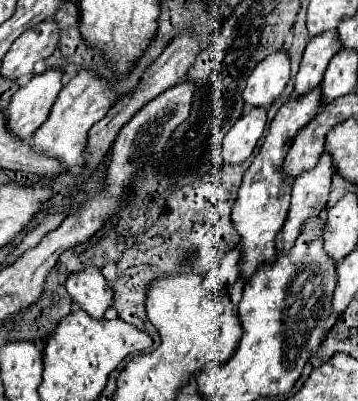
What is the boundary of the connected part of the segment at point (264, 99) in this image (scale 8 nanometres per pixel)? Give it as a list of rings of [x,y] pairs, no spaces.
[[[284,51],[268,55],[250,73],[242,99],[246,107],[270,107],[290,81],[290,61]]]

